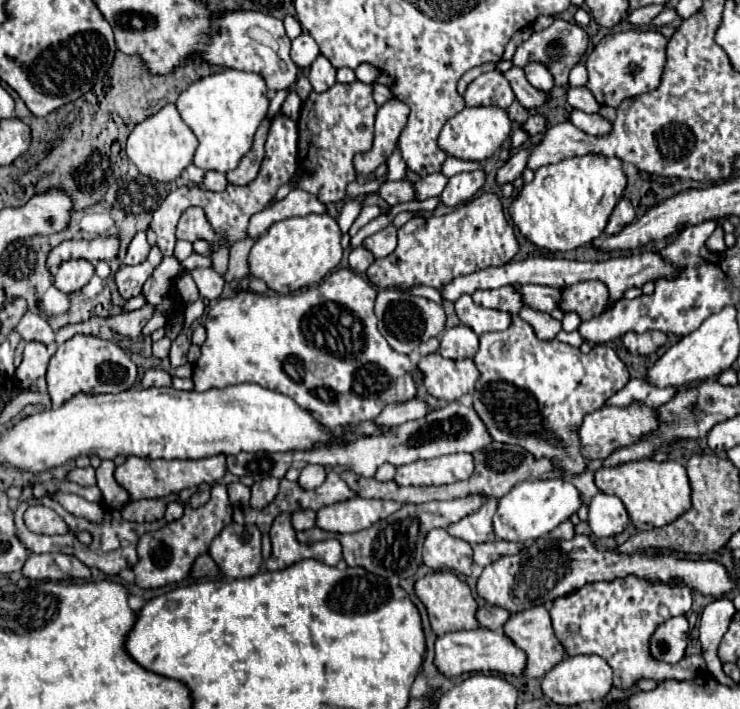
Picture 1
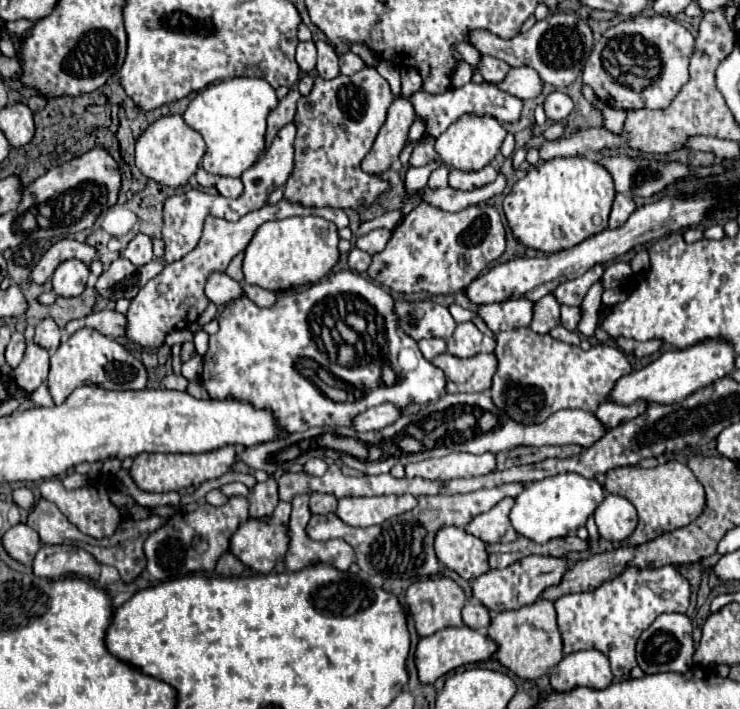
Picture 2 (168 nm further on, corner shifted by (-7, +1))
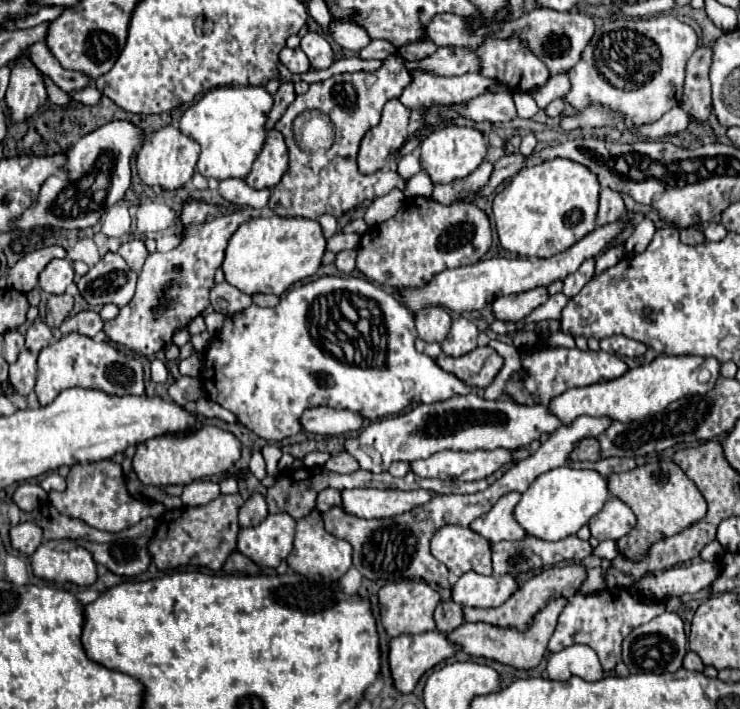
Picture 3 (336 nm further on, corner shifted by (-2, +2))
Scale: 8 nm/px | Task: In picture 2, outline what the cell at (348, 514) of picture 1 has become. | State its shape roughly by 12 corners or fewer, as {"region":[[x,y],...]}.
{"region":[[410,494],[338,500],[348,526],[374,526],[418,504]]}

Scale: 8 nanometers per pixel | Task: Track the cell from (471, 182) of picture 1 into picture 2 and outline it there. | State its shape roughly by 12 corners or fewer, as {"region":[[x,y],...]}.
{"region":[[488,164],[476,172],[450,170],[450,186],[474,190],[494,182],[498,172]]}

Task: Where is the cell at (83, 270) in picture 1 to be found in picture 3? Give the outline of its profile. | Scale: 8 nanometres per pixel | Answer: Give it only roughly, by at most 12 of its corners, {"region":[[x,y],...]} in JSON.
{"region":[[53,259],[39,275],[39,287],[51,295],[73,283],[73,263]]}

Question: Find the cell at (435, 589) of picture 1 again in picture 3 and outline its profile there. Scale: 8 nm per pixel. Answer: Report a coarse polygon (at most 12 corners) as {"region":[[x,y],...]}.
{"region":[[425,581],[379,589],[387,637],[433,631],[439,593]]}

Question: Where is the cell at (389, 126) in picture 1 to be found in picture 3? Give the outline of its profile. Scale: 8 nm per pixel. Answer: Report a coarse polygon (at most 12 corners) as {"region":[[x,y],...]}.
{"region":[[387,101],[379,125],[361,139],[357,165],[367,175],[385,167],[407,141],[409,109]]}

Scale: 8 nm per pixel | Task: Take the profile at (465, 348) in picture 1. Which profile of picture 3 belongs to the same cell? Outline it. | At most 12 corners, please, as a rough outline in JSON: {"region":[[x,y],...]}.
{"region":[[465,317],[455,319],[441,345],[451,357],[477,347],[477,327]]}

